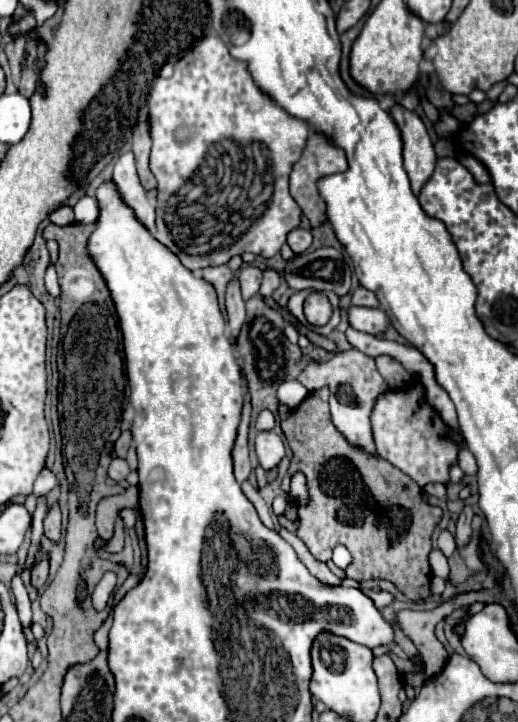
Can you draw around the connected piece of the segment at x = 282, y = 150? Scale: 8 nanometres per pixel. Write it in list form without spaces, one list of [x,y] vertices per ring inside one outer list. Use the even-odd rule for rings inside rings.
[[[205,36],[175,64],[171,78],[155,80],[147,106],[153,140],[151,172],[159,182],[155,238],[177,254],[189,270],[227,264],[231,256],[243,252],[261,254],[263,258],[275,256],[285,244],[287,232],[297,228],[301,220],[301,208],[289,196],[289,172],[301,158],[311,132],[309,124],[287,114],[269,94],[259,90],[247,70],[247,62],[233,58],[219,36]]]

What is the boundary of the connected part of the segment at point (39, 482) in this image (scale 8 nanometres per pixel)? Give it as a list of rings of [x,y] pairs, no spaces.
[[[43,468],[43,470],[41,470],[41,474],[39,474],[39,476],[37,476],[37,480],[35,480],[33,494],[35,494],[35,496],[47,494],[47,492],[51,492],[51,488],[53,488],[53,486],[57,486],[57,476],[55,476],[55,472],[53,472],[53,470],[49,470],[49,468]]]

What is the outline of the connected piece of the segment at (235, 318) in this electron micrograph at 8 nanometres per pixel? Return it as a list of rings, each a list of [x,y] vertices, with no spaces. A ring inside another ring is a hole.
[[[233,278],[229,284],[227,284],[227,296],[225,296],[225,306],[227,306],[227,316],[229,316],[229,322],[227,322],[227,334],[229,338],[235,342],[237,334],[239,334],[239,328],[245,320],[245,302],[241,298],[241,288],[239,288],[239,280]]]

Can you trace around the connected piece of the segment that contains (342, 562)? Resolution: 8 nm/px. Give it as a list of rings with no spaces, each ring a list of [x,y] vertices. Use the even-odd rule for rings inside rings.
[[[337,546],[335,552],[333,552],[333,562],[341,568],[341,570],[347,570],[347,566],[353,562],[349,550],[345,546]]]

